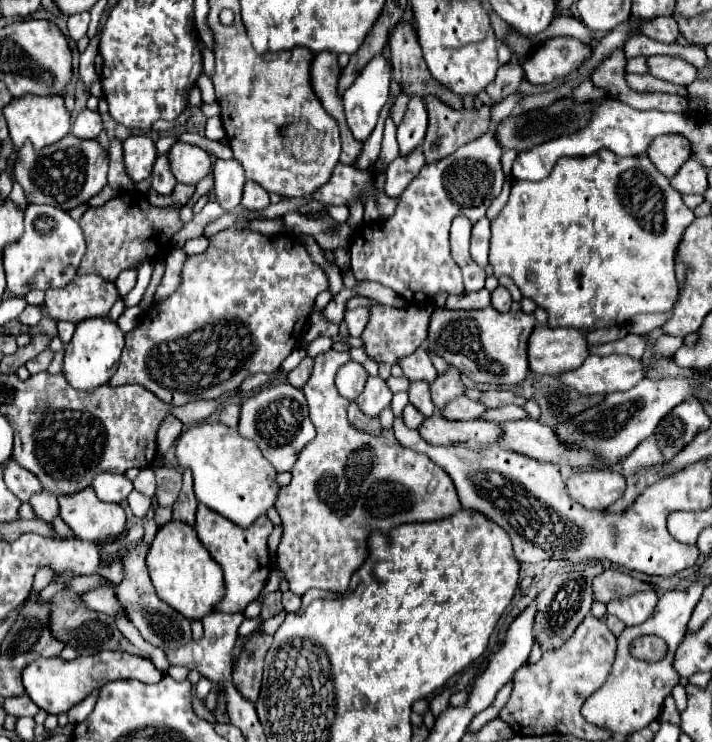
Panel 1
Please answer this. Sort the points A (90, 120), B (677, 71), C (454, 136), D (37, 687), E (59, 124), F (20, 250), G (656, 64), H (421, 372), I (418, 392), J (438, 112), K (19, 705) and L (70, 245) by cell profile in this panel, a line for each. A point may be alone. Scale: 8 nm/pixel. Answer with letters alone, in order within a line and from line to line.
A
B G
C J
D
E
F L
H
I
K

